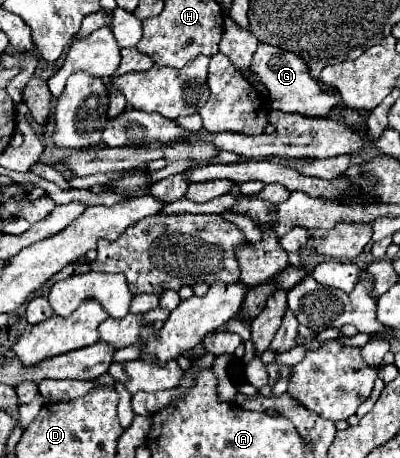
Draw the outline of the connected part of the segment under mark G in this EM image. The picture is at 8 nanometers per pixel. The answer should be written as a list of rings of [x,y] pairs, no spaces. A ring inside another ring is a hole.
[[[259,44],[257,52],[253,54],[251,68],[253,68],[253,72],[257,72],[257,78],[269,90],[269,94],[271,94],[269,104],[275,110],[293,112],[293,114],[301,114],[301,116],[309,116],[309,118],[325,118],[333,108],[339,106],[341,98],[339,98],[337,88],[325,90],[325,86],[321,82],[311,78],[307,62],[303,58],[299,58],[297,54],[285,52],[271,44]]]

